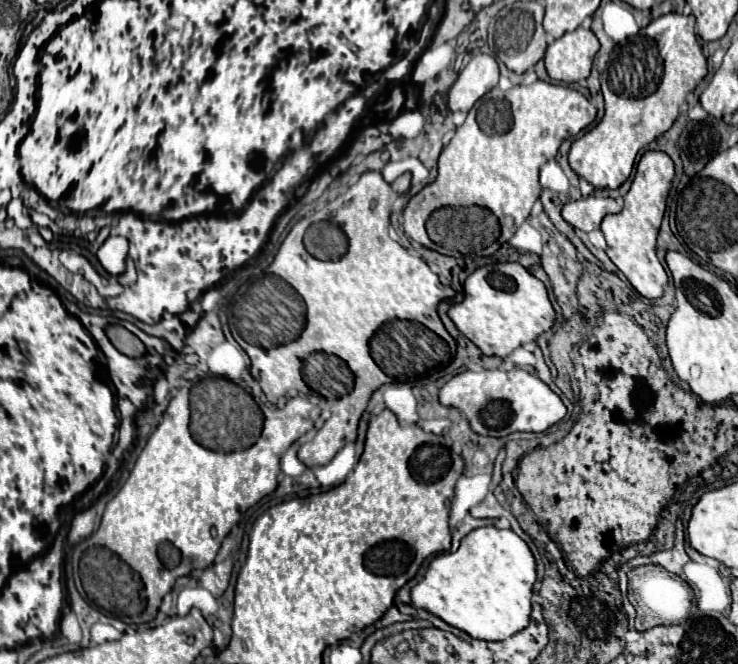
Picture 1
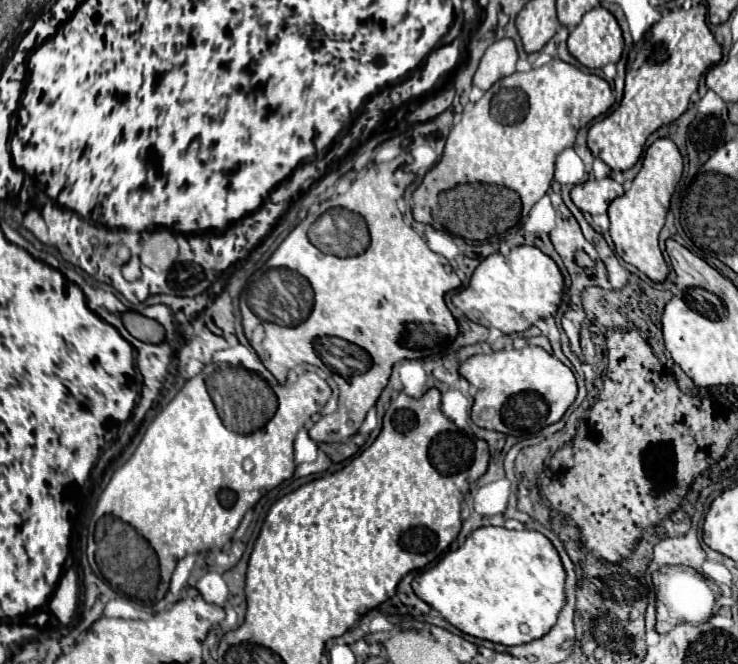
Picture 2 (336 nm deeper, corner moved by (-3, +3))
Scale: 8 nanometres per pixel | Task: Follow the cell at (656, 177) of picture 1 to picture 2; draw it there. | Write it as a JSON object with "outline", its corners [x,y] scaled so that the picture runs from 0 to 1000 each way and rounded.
{"outline":[[[893,208],[877,223],[871,250],[869,250],[866,262],[860,265],[855,286],[847,289],[844,295],[833,298],[825,307],[825,331],[828,331],[825,349],[828,349],[831,367],[833,367],[833,380],[850,398],[858,398],[866,410],[871,410],[885,425],[898,425],[907,410],[904,398],[898,392],[898,383],[890,370],[890,361],[893,361],[893,349],[901,337],[907,304],[909,304],[915,280],[923,268],[923,259],[925,259],[925,238],[923,238],[915,214],[907,208]]]}

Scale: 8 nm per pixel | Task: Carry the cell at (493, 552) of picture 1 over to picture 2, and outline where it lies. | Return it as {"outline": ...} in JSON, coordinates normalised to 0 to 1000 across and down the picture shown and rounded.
{"outline":[[[654,792],[587,855],[560,870],[562,895],[630,955],[682,973],[714,970],[741,955],[766,910],[766,858],[752,822],[728,798]]]}

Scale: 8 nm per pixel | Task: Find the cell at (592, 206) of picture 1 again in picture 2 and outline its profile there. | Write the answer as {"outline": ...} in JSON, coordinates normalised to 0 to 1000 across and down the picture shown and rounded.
{"outline":[[[831,268],[817,271],[795,271],[790,277],[776,280],[774,301],[776,307],[801,325],[822,322],[822,310],[828,301],[844,295],[844,280]]]}

